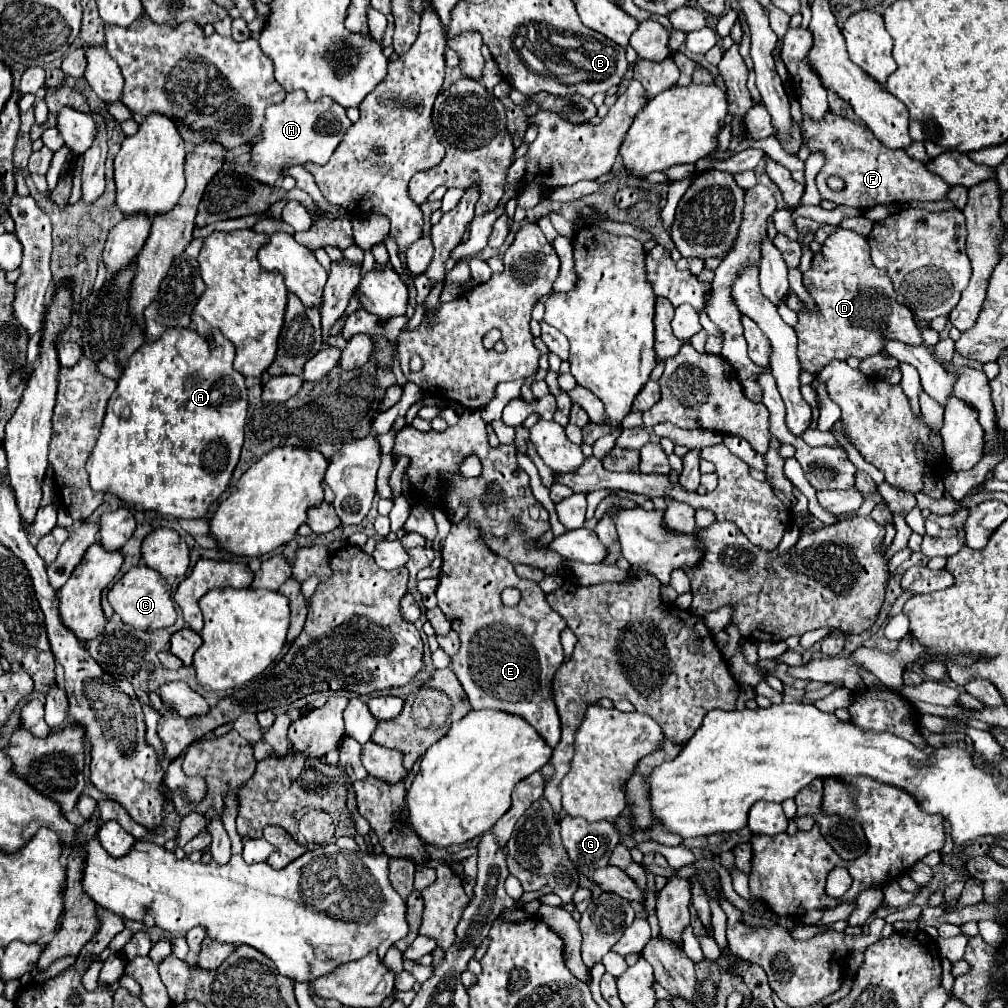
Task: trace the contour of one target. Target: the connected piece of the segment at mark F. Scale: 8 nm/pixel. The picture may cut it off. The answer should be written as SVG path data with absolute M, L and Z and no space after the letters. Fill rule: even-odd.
M827 114L821 122L811 122L803 118L803 136L809 140L811 152L823 150L825 152L825 166L817 174L817 188L821 198L833 200L835 204L855 206L861 210L873 208L875 204L889 204L889 202L907 202L907 200L945 200L951 186L931 174L923 162L913 160L905 154L905 150L889 150L877 142L875 134L855 124L849 118ZM829 176L839 176L845 182L841 192L835 192L827 186Z

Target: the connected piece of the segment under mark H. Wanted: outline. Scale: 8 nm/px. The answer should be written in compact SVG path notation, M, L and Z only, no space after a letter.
M295 90L287 94L281 104L267 108L263 122L263 140L253 144L251 148L253 170L249 170L247 174L263 184L273 186L281 170L287 166L305 162L325 164L333 156L333 150L337 150L337 146L341 144L341 138L345 136L345 130L349 130L351 124L353 122L347 118L345 108L333 102L333 98L309 102L303 90Z

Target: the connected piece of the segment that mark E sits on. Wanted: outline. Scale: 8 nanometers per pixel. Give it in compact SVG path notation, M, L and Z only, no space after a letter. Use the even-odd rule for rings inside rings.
M467 518L453 524L445 544L443 544L443 568L439 574L439 588L437 588L437 600L439 608L445 612L447 620L451 622L451 628L461 638L461 650L453 656L453 672L457 674L473 710L501 710L509 714L517 714L525 718L547 742L551 750L559 744L561 736L561 724L557 716L557 708L553 702L553 690L551 680L557 668L563 664L563 648L559 642L559 634L567 628L565 620L555 614L555 610L545 602L545 594L539 588L537 582L525 580L517 576L511 562L505 558L495 556L479 538L479 530L473 522ZM513 586L521 590L521 602L513 608L507 608L501 602L501 592Z

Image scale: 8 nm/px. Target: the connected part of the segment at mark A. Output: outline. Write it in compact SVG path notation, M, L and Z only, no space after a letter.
M173 328L167 330L157 342L145 342L125 364L121 378L117 380L117 390L113 392L113 396L109 398L107 404L107 414L101 426L101 434L97 438L97 444L87 460L87 474L89 474L89 484L93 492L109 492L113 496L117 496L119 500L125 500L129 504L137 504L143 506L143 510L155 510L167 516L175 516L175 518L201 518L207 514L211 502L219 500L225 494L225 488L231 480L233 468L239 460L239 452L243 448L243 440L245 440L245 420L247 420L247 388L245 388L245 378L235 372L233 368L233 358L235 358L235 346L223 338L219 332L215 334L215 348L209 348L207 340L203 336L199 336L195 330L191 328Z

